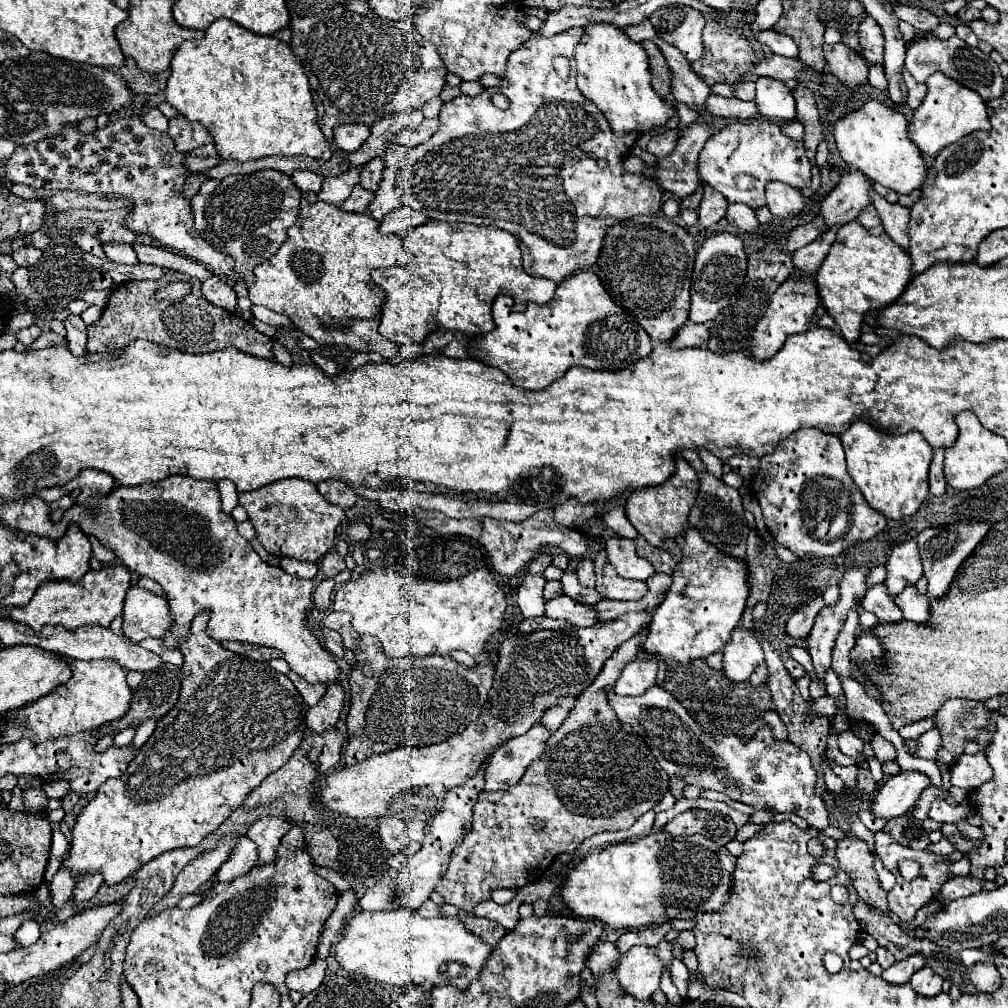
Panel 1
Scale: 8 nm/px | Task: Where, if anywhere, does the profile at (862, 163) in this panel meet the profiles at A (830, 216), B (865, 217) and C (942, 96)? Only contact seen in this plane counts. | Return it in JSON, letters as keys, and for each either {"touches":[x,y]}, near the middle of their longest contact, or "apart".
{"A":{"touches":[863,173]},"B":"apart","C":{"touches":[912,140]}}

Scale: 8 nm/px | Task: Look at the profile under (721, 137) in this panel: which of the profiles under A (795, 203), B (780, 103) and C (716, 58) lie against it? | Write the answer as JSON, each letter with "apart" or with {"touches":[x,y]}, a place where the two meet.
{"A":{"touches":[780,182]},"B":{"touches":[771,119]},"C":"apart"}

